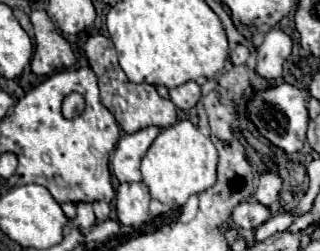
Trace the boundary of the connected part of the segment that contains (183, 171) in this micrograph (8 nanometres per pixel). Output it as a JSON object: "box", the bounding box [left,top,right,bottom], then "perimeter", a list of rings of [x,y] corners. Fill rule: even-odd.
{"box":[142,121,218,207],"perimeter":[[[178,121],[172,127],[166,127],[150,145],[142,159],[142,181],[148,185],[152,199],[170,207],[182,207],[190,195],[198,195],[214,185],[216,161],[218,153],[210,137],[202,135],[190,121]]]}

